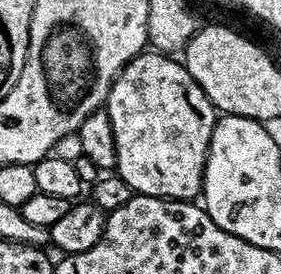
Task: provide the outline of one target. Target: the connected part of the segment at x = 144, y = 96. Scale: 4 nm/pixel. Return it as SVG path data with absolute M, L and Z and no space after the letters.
M146 50L131 58L115 78L103 108L111 118L111 130L115 134L116 175L121 176L134 193L168 200L196 201L201 196L205 159L219 116L180 59L156 50Z

